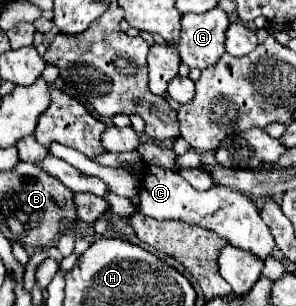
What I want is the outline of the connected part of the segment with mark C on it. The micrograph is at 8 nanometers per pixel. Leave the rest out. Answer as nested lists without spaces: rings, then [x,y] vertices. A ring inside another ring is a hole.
[[[146,166],[140,176],[140,202],[138,210],[156,220],[180,220],[188,224],[198,224],[202,228],[222,234],[232,246],[250,250],[258,258],[266,260],[274,250],[274,238],[270,228],[262,222],[254,202],[238,190],[226,186],[212,186],[206,192],[194,190],[180,174],[160,166]]]

